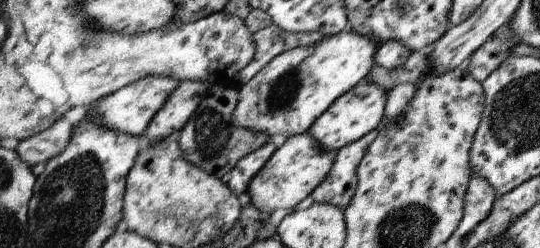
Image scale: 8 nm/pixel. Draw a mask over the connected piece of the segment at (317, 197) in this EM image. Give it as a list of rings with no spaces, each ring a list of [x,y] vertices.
[[[379,128],[373,129],[360,140],[336,151],[333,155],[333,167],[329,171],[329,175],[314,189],[308,202],[348,207],[356,196],[360,163],[366,157],[370,145],[378,135]]]

